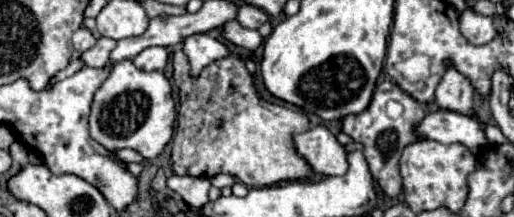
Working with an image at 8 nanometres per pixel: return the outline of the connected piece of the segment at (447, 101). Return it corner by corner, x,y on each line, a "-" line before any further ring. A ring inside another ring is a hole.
448,70
444,74
440,86
436,88
436,104
442,110
458,112
458,114
464,114
464,116
478,120
474,106
472,106
472,100
474,100
472,84
458,70

